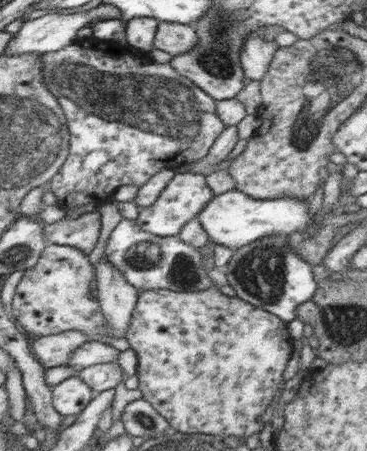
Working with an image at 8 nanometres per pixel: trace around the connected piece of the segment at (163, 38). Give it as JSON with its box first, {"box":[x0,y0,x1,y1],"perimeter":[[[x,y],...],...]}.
{"box":[154,21,197,56],"perimeter":[[[158,21],[154,38],[155,48],[175,56],[183,54],[197,45],[197,32],[194,27],[177,22]]]}

